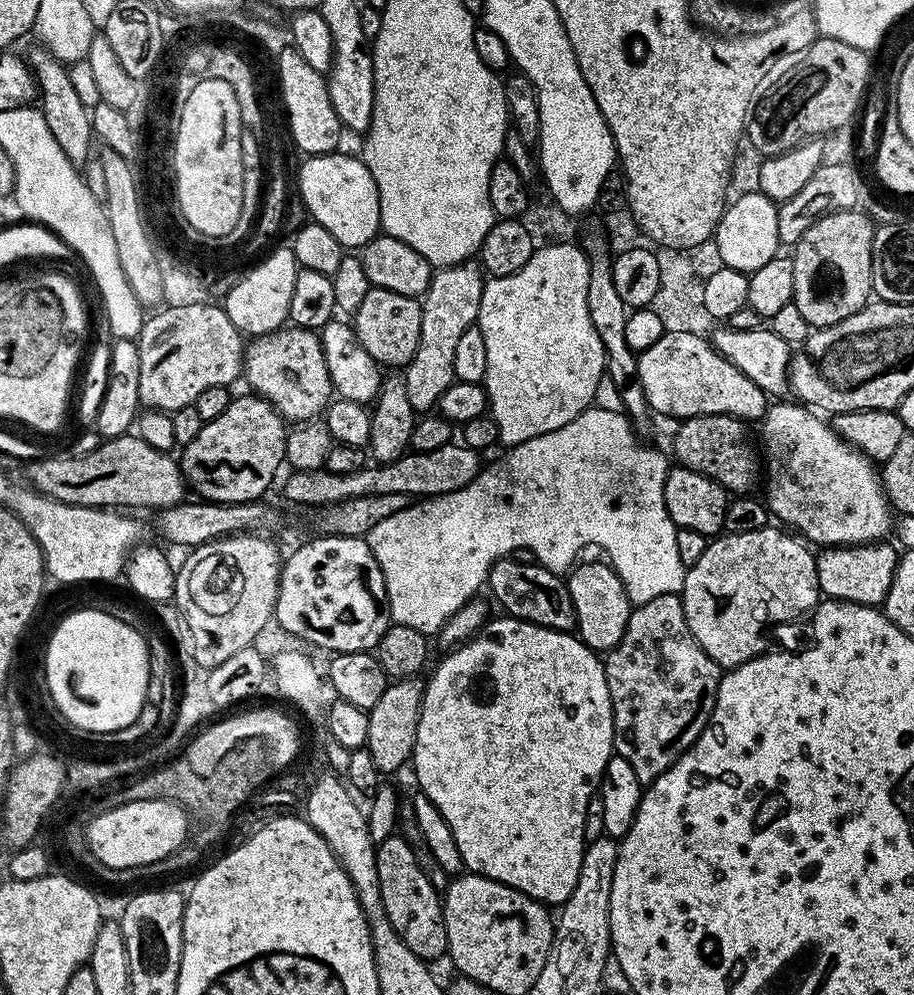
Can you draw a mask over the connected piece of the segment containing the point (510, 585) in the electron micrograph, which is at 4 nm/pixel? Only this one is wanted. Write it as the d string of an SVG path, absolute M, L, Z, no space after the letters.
M511 558L497 560L488 571L486 588L492 591L491 599L496 599L507 615L515 616L518 620L559 632L572 632L577 627L574 602L570 598L567 583L541 564L523 564Z

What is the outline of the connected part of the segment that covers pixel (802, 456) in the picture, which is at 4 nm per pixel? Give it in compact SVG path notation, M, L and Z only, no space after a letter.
M784 402L773 403L776 405L773 408L771 405L765 411L763 420L758 424L760 440L764 443L762 460L766 465L766 480L768 476L766 503L769 513L775 519L777 516L781 525L795 530L805 541L816 546L851 546L883 541L887 537L884 535L893 531L894 508L888 502L888 495L884 493L877 465L859 448L846 443L832 429L831 423L824 421L823 424L815 411L796 402L780 403Z

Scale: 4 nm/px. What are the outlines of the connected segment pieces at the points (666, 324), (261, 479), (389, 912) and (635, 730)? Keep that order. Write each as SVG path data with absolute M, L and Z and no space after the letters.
M715 239L689 248L657 247L655 254L658 258L658 291L650 307L658 318L662 318L664 331L704 336L714 324L710 310L706 310L706 281L724 267Z
M247 394L237 395L218 414L218 418L207 421L198 430L198 438L194 442L183 445L179 453L178 463L180 471L184 474L187 487L196 491L197 497L203 498L213 504L248 504L252 500L260 500L269 491L274 474L278 467L285 463L284 451L286 450L286 438L289 429L283 416L276 413L276 407L262 396Z
M393 834L377 843L376 861L382 906L386 906L386 918L390 918L390 926L394 926L398 938L402 938L402 942L406 942L406 946L410 946L410 950L414 950L414 954L426 962L443 957L448 951L448 943L442 896L422 874L412 849L399 834Z
M662 594L662 598L635 605L618 646L606 653L602 663L612 703L612 747L615 755L630 762L634 774L638 774L640 785L653 784L702 734L714 710L722 670L714 658L698 646L694 634L690 634L690 626L686 626L686 614L677 594Z

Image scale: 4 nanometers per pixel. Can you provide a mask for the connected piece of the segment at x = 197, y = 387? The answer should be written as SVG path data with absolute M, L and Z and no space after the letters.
M201 302L182 306L164 306L145 319L138 337L138 394L145 409L174 413L182 406L195 404L202 390L210 386L232 386L242 376L245 341L234 322L216 302Z

